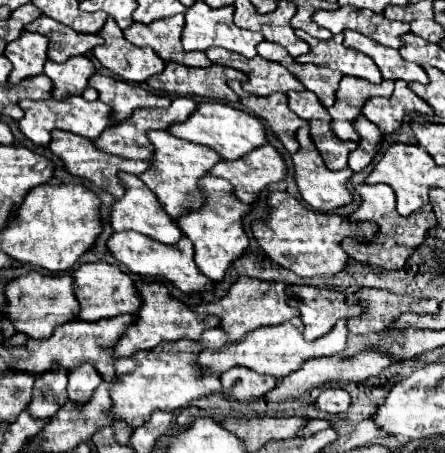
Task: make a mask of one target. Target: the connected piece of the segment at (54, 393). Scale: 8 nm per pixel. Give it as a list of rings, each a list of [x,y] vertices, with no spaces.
[[[53,367],[51,371],[45,371],[37,377],[33,387],[33,399],[29,403],[29,413],[33,417],[47,419],[67,403],[67,369],[65,367]]]

